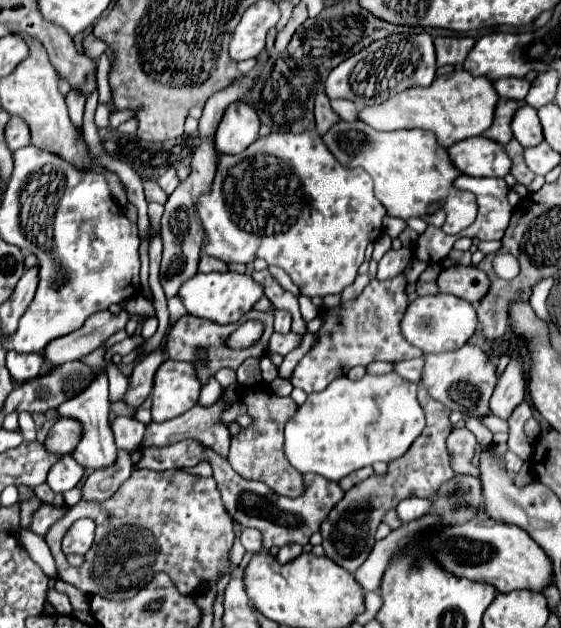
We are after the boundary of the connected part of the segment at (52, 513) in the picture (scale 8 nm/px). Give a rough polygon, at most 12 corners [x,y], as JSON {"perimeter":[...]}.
{"perimeter":[[47,503],[33,513],[29,531],[45,537],[67,513],[67,505]]}

